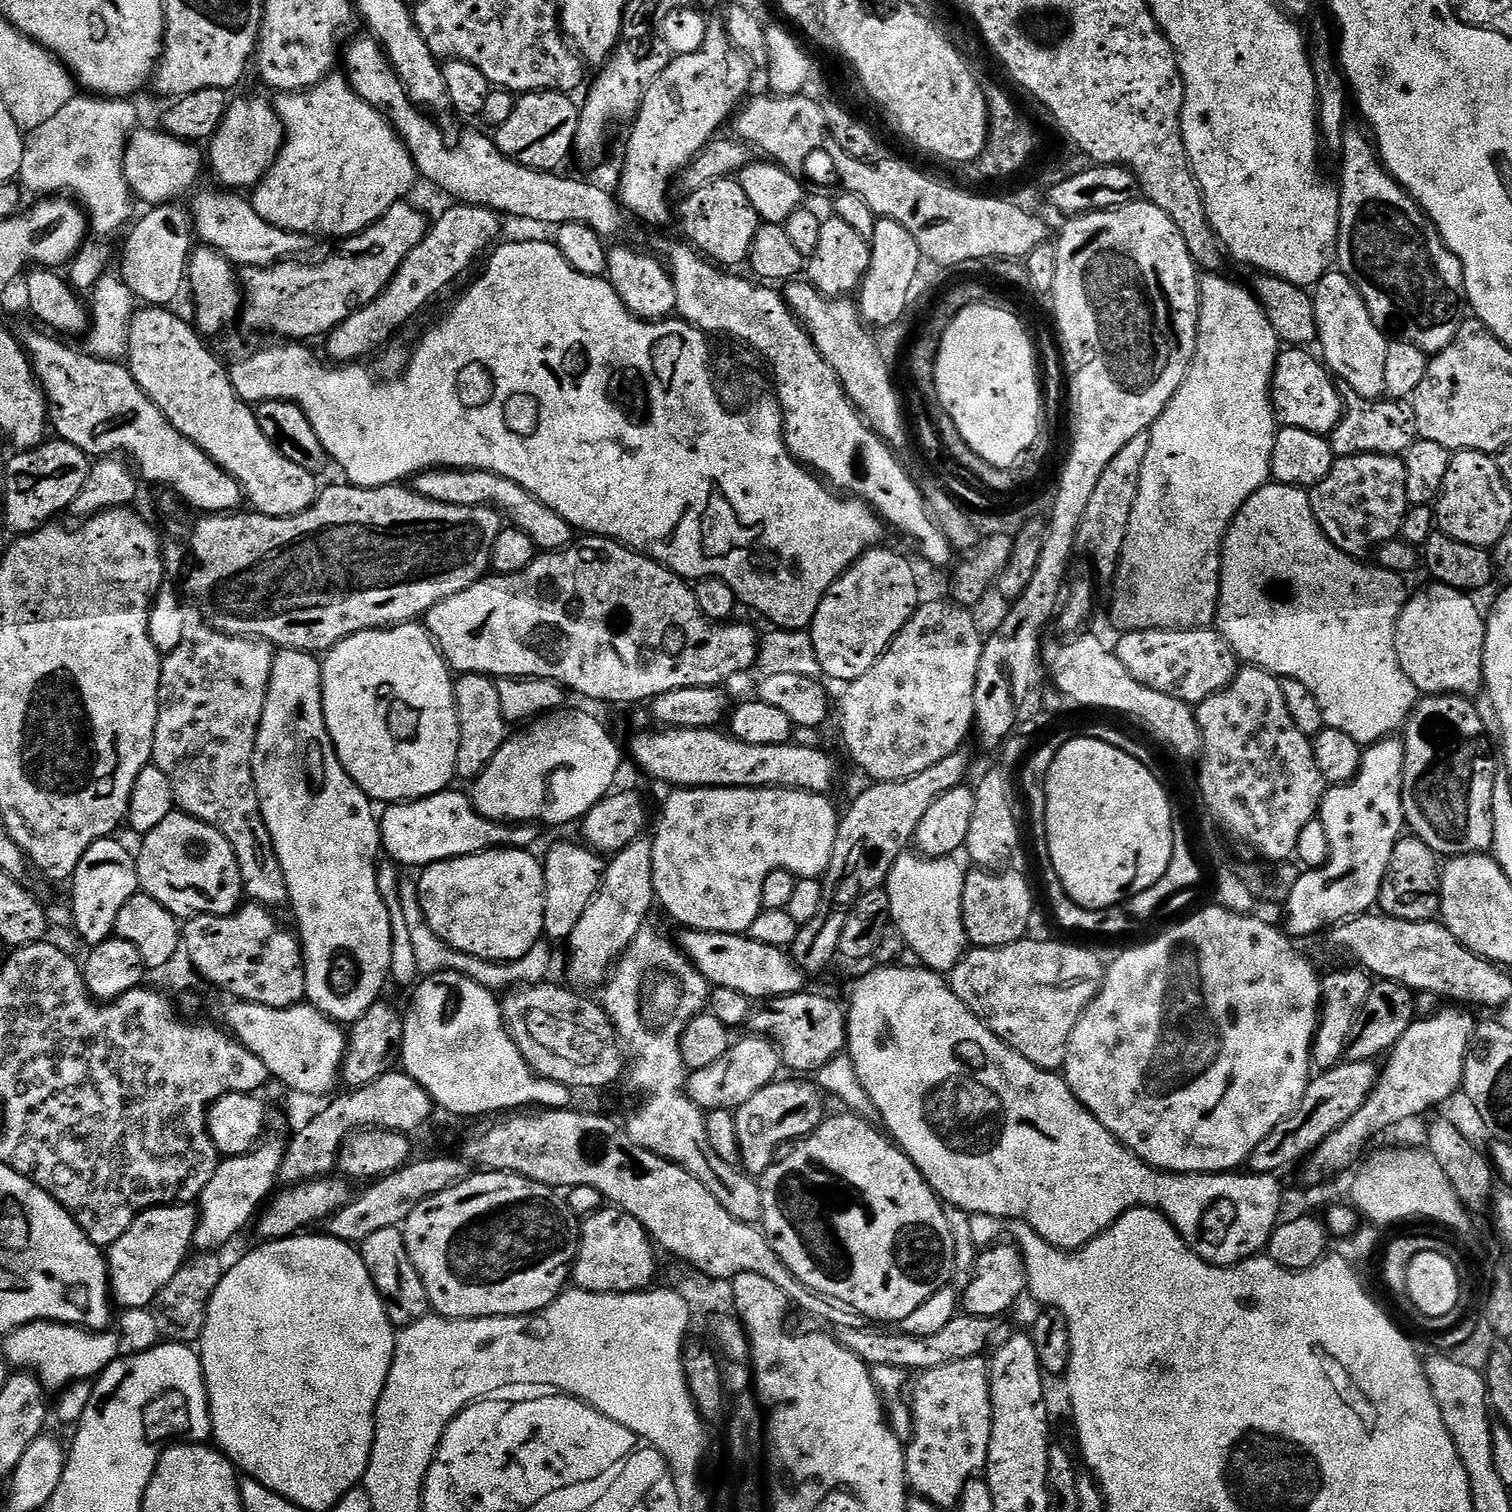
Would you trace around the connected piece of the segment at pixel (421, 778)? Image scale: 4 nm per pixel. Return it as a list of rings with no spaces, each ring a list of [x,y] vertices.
[[[423,623],[359,632],[328,649],[322,660],[326,681],[324,721],[338,758],[369,801],[421,800],[445,791],[456,776],[458,714],[456,686],[444,655]]]

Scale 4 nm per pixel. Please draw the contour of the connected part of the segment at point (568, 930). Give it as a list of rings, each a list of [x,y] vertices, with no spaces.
[[[580,842],[554,845],[549,850],[548,857],[543,857],[542,863],[544,866],[544,936],[552,942],[555,942],[554,940],[564,942],[574,934],[574,926],[578,926],[582,914],[586,914],[586,906],[590,906],[594,894],[600,888],[606,864],[597,853]]]

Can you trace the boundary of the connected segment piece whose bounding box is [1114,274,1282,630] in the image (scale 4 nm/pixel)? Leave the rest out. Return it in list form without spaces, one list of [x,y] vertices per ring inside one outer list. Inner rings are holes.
[[[1212,274],[1210,278],[1203,277],[1200,285],[1200,308],[1198,334],[1196,335],[1196,357],[1192,359],[1192,367],[1182,386],[1174,394],[1174,398],[1166,406],[1166,410],[1158,417],[1150,429],[1148,436],[1148,453],[1140,475],[1140,489],[1130,514],[1130,526],[1124,536],[1124,551],[1120,557],[1118,571],[1114,577],[1116,584],[1116,620],[1121,629],[1151,630],[1154,628],[1190,628],[1209,627],[1217,619],[1220,602],[1220,565],[1224,541],[1243,513],[1246,505],[1266,484],[1272,475],[1272,455],[1274,442],[1278,431],[1276,410],[1272,407],[1272,376],[1276,372],[1276,361],[1280,358],[1282,341],[1276,336],[1276,331],[1270,326],[1264,308],[1259,300],[1250,298],[1250,292],[1240,288],[1234,293],[1228,289],[1224,278]]]

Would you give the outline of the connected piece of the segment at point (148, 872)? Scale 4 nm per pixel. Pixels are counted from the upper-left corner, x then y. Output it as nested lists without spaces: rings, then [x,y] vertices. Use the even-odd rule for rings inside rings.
[[[173,810],[166,818],[162,818],[159,826],[154,830],[143,833],[140,844],[140,852],[135,853],[136,869],[140,879],[140,887],[143,895],[157,900],[170,914],[178,918],[188,918],[193,914],[201,916],[231,916],[241,907],[244,887],[242,886],[242,874],[238,866],[238,858],[222,838],[214,826],[202,822],[193,816],[187,816],[185,812]]]

